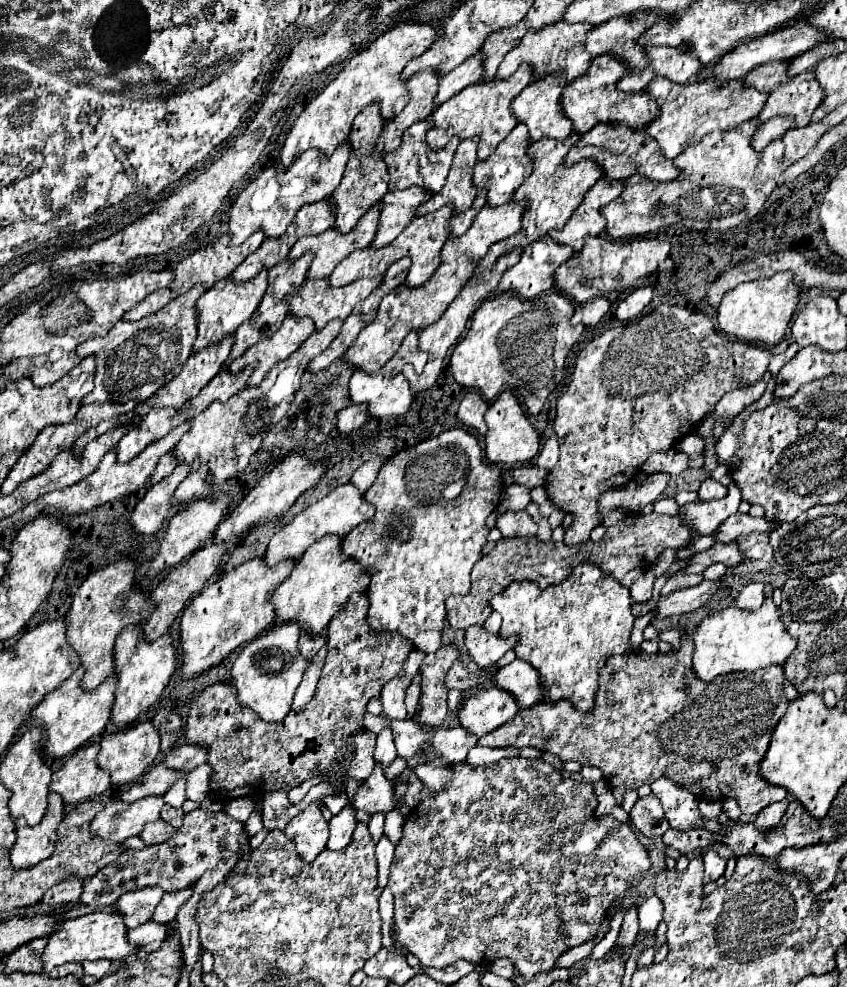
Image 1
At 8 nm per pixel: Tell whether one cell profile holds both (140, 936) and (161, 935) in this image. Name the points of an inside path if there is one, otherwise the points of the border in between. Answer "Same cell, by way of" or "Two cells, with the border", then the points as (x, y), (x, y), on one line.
Same cell, by way of (150, 935)

